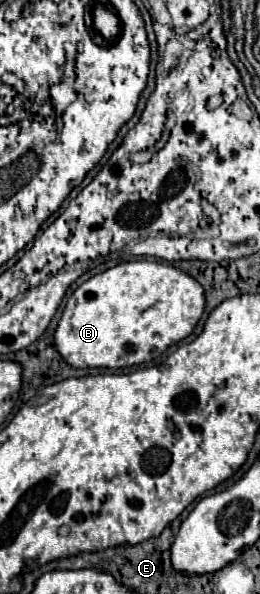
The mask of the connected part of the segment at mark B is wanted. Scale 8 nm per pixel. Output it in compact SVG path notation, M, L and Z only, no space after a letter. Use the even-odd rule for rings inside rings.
M128 261L84 281L68 299L58 323L54 345L72 367L120 369L160 357L170 345L188 337L206 307L204 287L186 271L158 261Z

